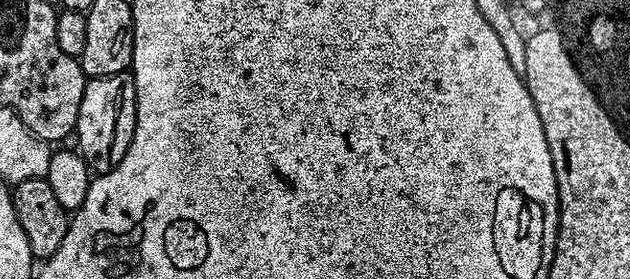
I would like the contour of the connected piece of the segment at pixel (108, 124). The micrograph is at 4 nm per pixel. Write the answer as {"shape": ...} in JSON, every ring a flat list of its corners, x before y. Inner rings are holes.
{"shape":[[131,73,88,78,82,92,82,108,74,131,78,153,93,175,110,172,126,156,136,127,136,85]]}

